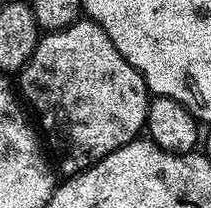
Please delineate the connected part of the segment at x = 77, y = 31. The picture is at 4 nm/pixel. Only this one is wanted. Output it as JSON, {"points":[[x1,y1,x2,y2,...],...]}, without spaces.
{"points":[[80,20,64,30,44,33,33,56,18,75,17,86,22,97,26,101,28,98,32,108,43,117,43,126,51,133,52,140,59,142,63,149,62,173,67,176,86,170,94,162,109,156,109,152,117,152,117,148,140,137,147,124,149,91,145,80,137,68,117,52,113,40,109,40,101,27,90,20]]}

